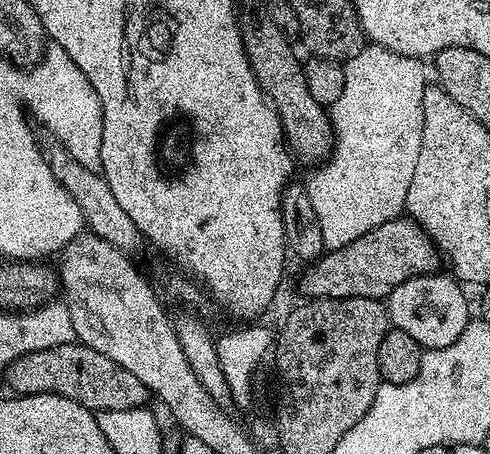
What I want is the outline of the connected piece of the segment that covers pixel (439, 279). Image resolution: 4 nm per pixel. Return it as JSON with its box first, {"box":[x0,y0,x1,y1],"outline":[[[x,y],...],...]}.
{"box":[386,274,470,348],"outline":[[[429,274],[415,276],[402,286],[394,286],[394,290],[386,298],[388,318],[392,328],[402,330],[414,338],[420,347],[445,348],[450,346],[466,330],[470,313],[468,313],[468,300],[459,283],[451,275]]]}

